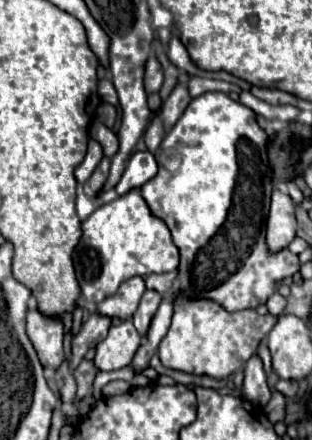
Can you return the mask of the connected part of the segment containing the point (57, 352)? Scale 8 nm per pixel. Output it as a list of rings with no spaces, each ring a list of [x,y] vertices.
[[[39,309],[27,313],[27,335],[35,345],[43,365],[59,367],[63,353],[63,321],[59,315],[43,315]]]

